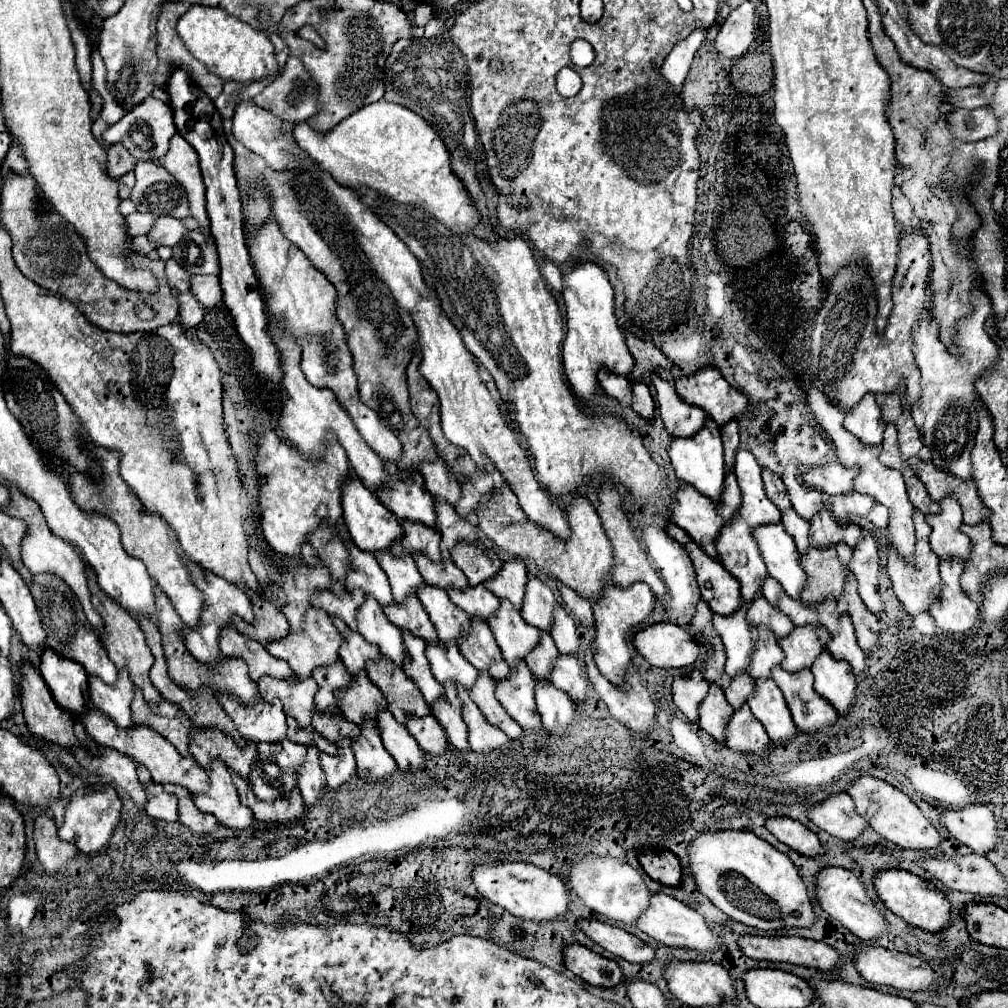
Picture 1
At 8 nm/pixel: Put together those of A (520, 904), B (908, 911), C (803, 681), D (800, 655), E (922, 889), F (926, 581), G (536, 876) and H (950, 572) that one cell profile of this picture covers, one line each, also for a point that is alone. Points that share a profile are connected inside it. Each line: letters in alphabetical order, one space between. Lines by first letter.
A G
B E
C
D
F
H

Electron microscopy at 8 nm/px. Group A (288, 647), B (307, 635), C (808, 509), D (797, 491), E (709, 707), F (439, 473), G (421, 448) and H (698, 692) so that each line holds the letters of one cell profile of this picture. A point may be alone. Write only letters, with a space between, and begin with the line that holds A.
A B
C D
E
F
G
H

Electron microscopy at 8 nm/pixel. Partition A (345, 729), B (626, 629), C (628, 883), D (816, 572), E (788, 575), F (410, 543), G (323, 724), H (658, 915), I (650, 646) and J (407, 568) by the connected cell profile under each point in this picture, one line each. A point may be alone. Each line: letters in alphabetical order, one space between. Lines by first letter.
A G
B
C
D
E
F
H
I
J

